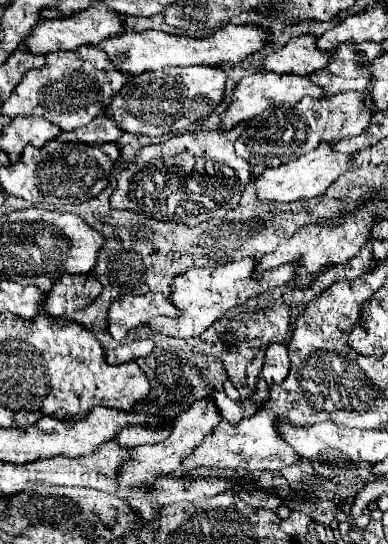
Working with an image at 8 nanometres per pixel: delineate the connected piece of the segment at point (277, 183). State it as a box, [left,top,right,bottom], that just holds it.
[255,143,349,203]

